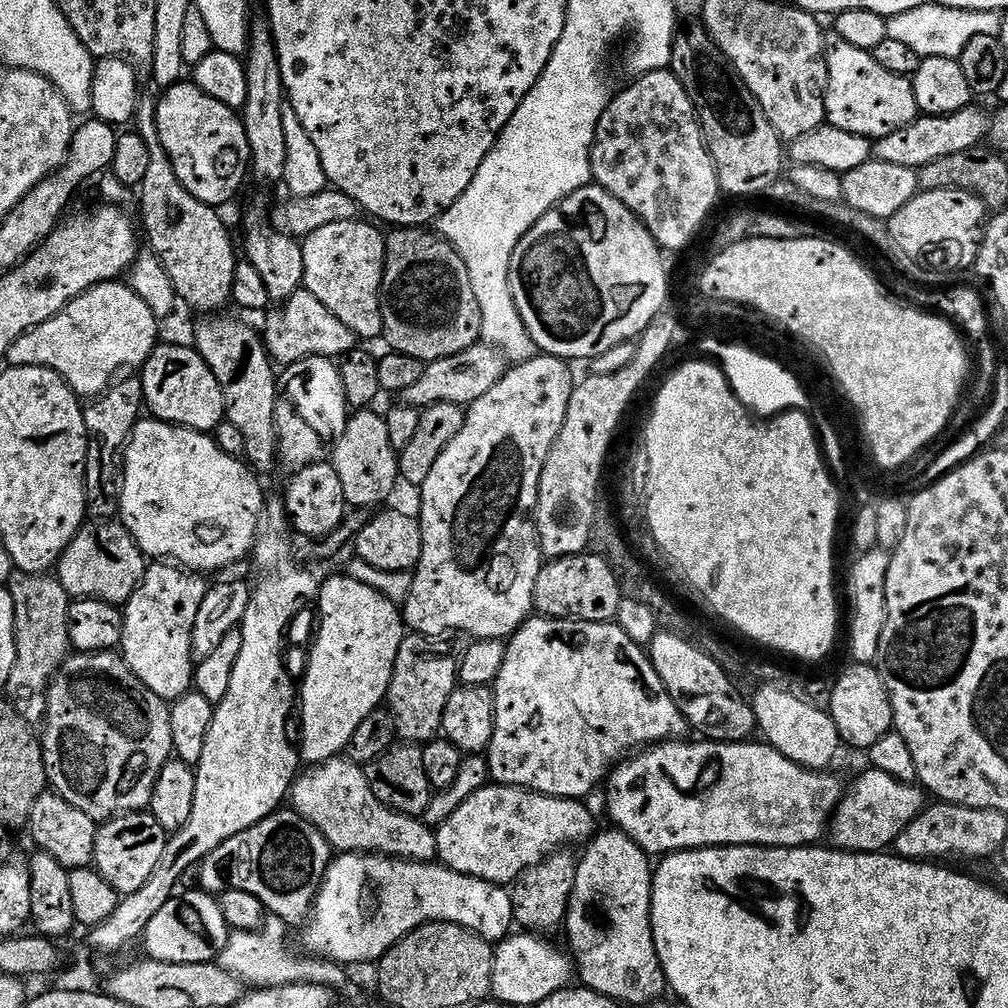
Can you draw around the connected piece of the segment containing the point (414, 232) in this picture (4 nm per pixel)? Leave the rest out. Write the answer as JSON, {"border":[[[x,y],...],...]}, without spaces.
{"border":[[[424,226],[393,227],[387,233],[384,245],[384,282],[387,295],[388,292],[392,295],[396,320],[400,323],[388,328],[389,334],[396,336],[391,347],[397,353],[411,356],[415,361],[431,362],[458,354],[474,346],[474,342],[480,339],[484,315],[480,312],[480,303],[472,289],[468,267],[460,257],[460,252],[439,231],[429,230]]]}

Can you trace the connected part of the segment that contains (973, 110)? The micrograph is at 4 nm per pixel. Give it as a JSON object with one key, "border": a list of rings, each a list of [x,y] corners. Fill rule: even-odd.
{"border":[[[969,106],[948,116],[917,118],[898,132],[879,137],[874,144],[874,156],[881,165],[896,164],[900,168],[919,170],[936,160],[947,160],[973,151],[975,144],[989,139],[990,116],[977,106]]]}

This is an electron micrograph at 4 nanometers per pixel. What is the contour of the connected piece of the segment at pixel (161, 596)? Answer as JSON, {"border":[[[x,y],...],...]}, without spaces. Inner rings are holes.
{"border":[[[156,563],[160,564],[147,567],[137,588],[125,601],[120,652],[139,683],[163,700],[172,702],[191,689],[190,675],[194,670],[194,662],[190,660],[188,645],[169,643],[173,638],[180,640],[188,637],[194,624],[199,621],[199,610],[208,584],[205,584],[203,577],[185,572],[175,565]]]}

